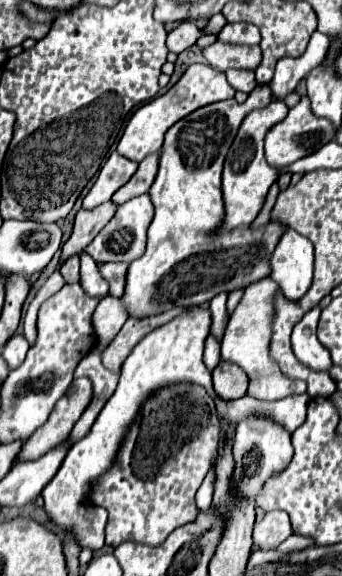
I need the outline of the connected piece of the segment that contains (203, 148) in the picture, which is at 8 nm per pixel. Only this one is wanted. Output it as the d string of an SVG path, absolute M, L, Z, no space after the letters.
M256 86L244 104L238 104L236 100L224 100L224 102L198 108L196 112L176 122L166 132L162 156L160 156L160 170L154 180L154 190L150 188L150 198L154 196L156 212L148 228L146 252L130 264L128 278L126 278L126 292L122 296L122 302L128 308L130 316L152 316L152 314L166 312L170 308L204 304L204 302L210 302L220 292L230 294L234 290L244 290L252 282L258 282L260 278L270 276L270 256L280 240L280 234L284 234L286 230L282 222L270 220L268 226L258 230L252 230L250 226L240 226L236 230L220 232L220 224L224 218L220 176L222 176L222 164L224 164L226 152L244 116L256 108L268 106L270 96L272 96L272 90L268 86Z

